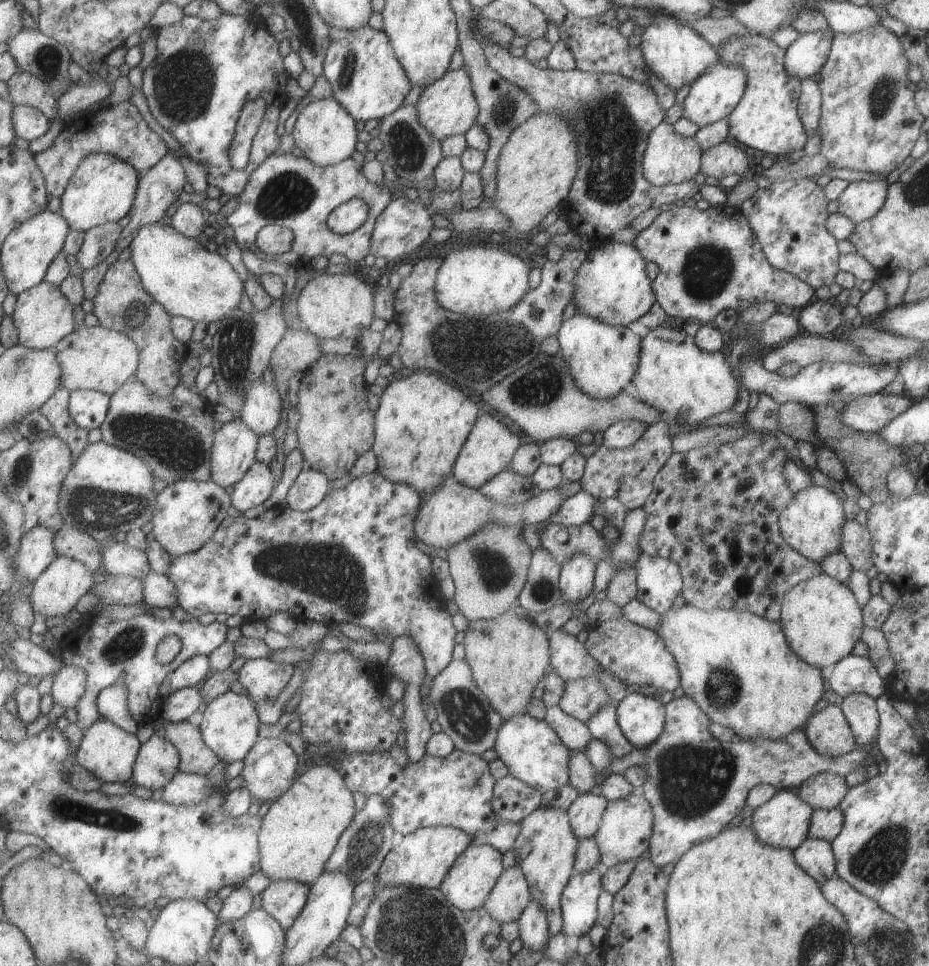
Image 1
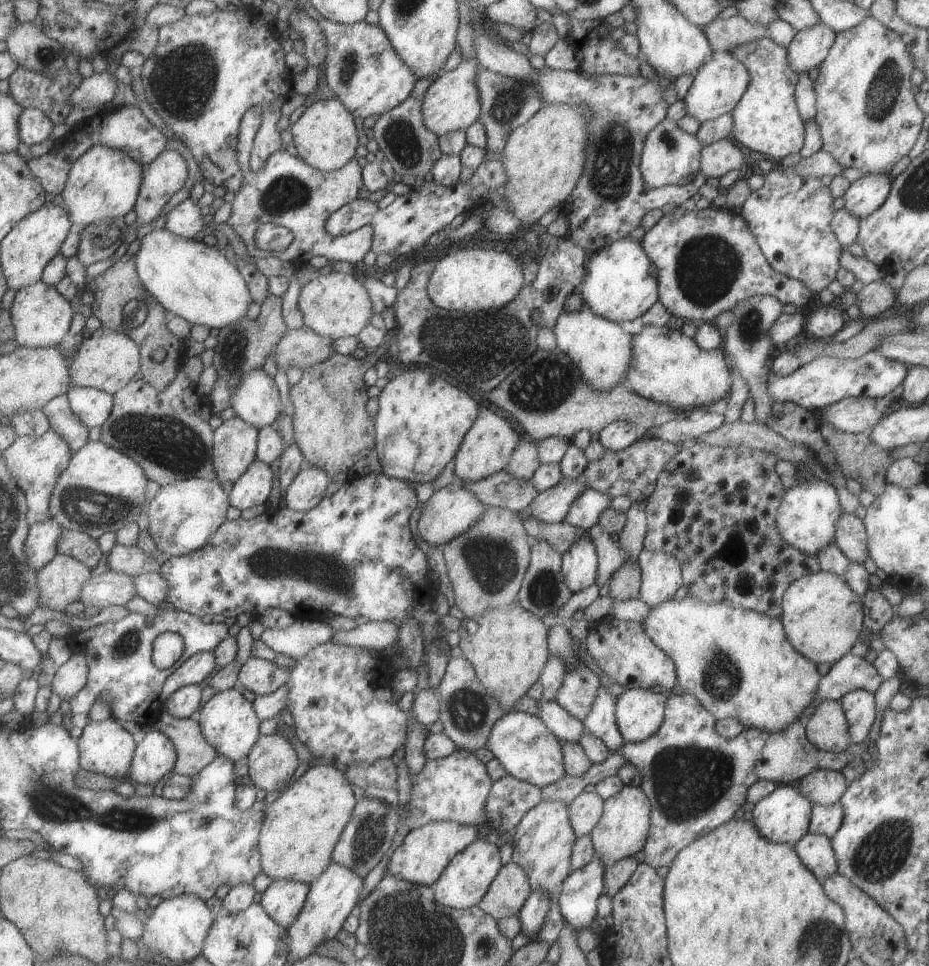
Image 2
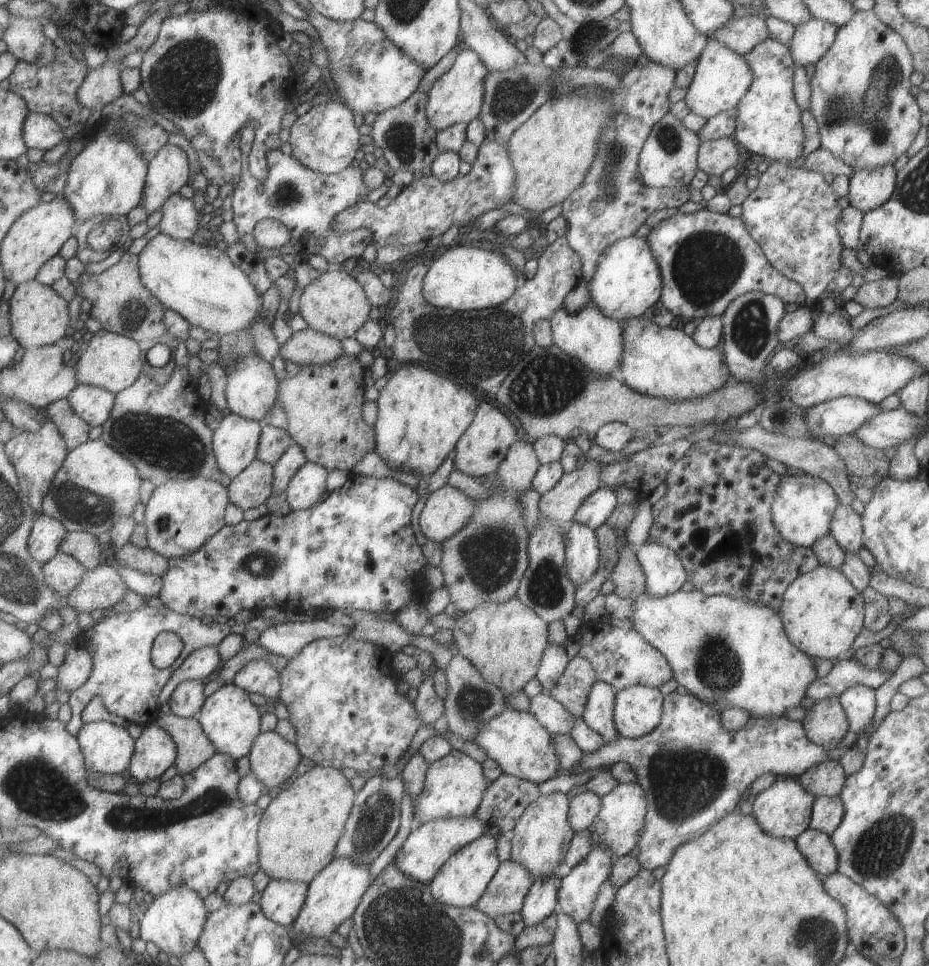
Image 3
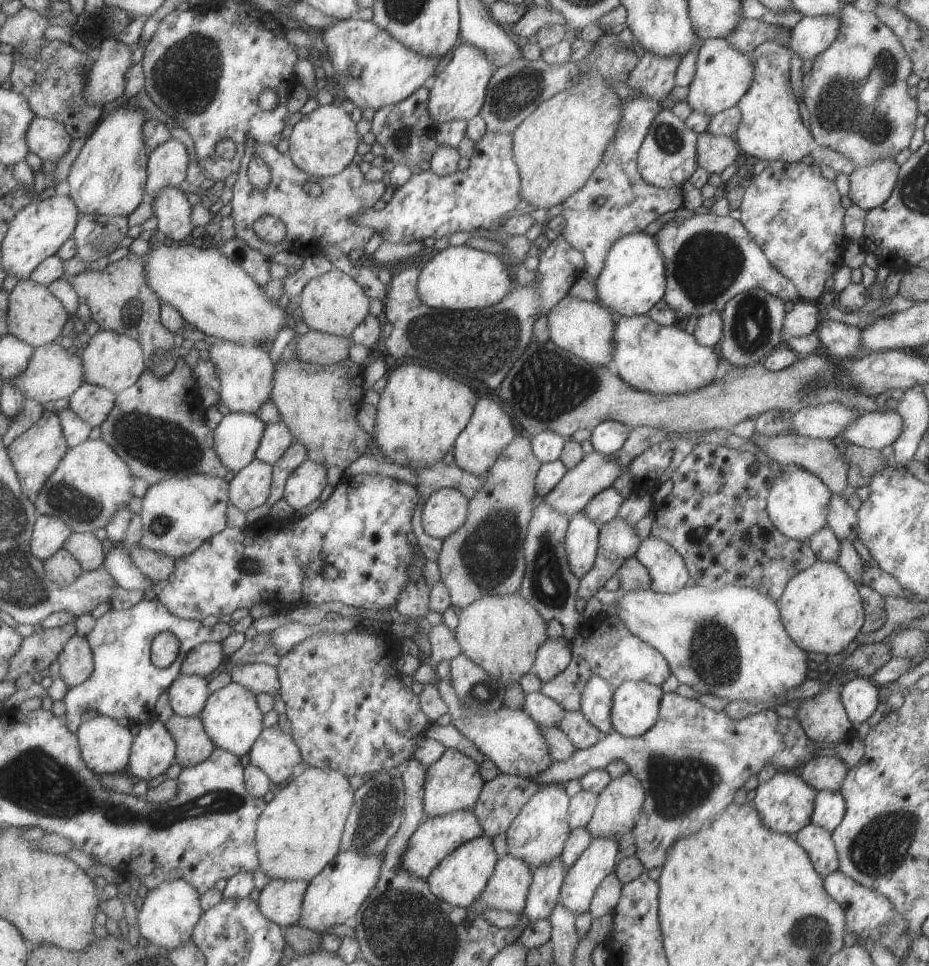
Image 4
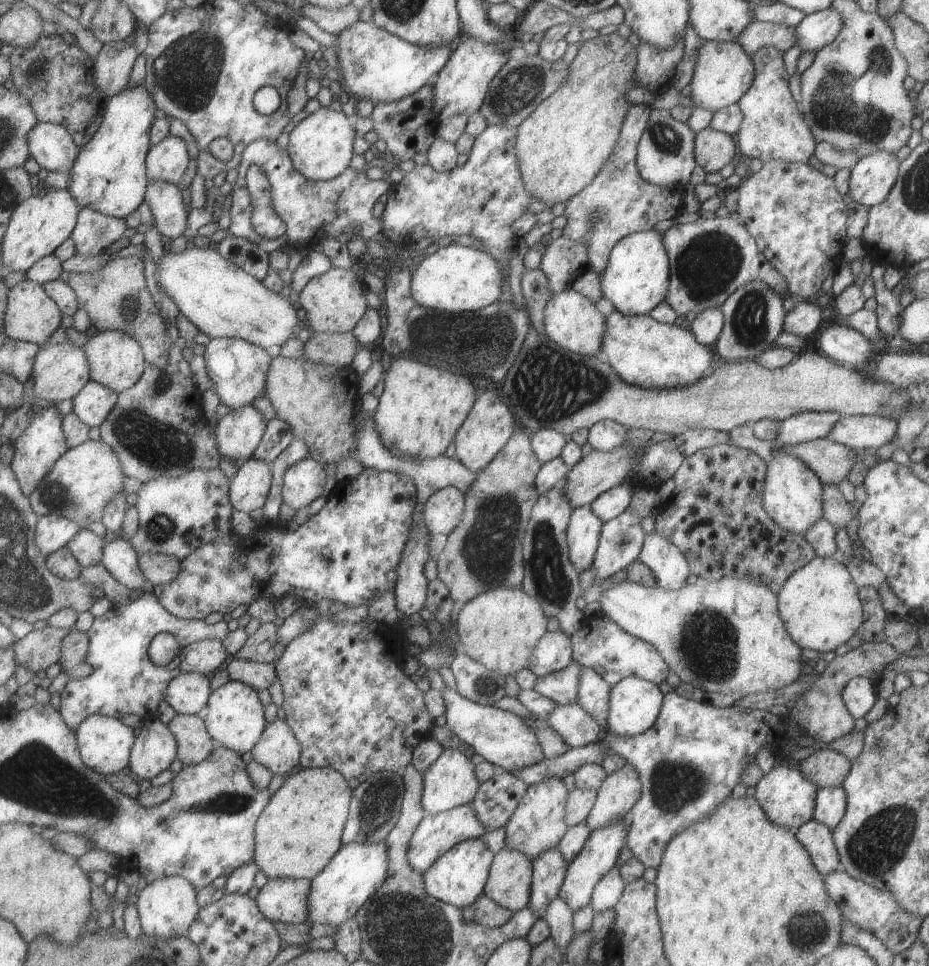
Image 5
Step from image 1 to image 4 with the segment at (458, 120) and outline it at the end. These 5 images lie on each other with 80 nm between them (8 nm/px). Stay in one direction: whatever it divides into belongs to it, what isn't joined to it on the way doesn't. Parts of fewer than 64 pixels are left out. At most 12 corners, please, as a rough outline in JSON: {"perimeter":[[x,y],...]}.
{"perimeter":[[462,42],[428,90],[435,124],[480,111],[497,71]]}

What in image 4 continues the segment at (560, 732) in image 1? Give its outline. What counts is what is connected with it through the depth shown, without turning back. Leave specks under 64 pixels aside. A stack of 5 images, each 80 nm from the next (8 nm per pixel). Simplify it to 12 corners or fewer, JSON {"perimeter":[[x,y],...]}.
{"perimeter":[[543,693],[524,694],[523,710],[541,727],[557,727],[564,708]]}

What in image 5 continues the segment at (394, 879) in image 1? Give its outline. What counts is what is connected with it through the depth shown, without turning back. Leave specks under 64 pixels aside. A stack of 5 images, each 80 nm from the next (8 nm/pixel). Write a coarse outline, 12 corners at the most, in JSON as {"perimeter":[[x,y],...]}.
{"perimeter":[[470,805],[426,814],[407,862],[423,874],[438,856],[486,830]]}

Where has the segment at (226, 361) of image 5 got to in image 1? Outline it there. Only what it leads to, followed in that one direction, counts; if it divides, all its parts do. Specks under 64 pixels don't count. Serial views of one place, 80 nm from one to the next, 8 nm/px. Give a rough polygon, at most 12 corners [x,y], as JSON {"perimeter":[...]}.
{"perimeter":[[263,380],[247,392],[243,422],[272,434],[281,418],[276,386]]}

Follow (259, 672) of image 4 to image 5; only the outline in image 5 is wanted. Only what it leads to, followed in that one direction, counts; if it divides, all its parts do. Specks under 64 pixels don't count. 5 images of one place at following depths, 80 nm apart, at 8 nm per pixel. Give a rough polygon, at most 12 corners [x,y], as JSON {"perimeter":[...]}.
{"perimeter":[[233,658],[226,670],[233,681],[257,690],[277,678],[272,663]]}

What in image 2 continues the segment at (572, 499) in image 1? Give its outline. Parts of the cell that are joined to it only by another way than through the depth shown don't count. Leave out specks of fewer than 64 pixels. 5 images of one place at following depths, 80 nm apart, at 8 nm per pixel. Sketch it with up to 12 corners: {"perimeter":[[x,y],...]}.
{"perimeter":[[591,488],[571,502],[564,523],[588,531],[611,498]]}

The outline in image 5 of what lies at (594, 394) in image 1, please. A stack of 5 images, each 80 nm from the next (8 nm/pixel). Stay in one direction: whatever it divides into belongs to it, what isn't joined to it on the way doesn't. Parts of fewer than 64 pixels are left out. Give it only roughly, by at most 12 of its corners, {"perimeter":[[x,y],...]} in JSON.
{"perimeter":[[570,288],[544,306],[544,334],[600,357],[605,317]]}

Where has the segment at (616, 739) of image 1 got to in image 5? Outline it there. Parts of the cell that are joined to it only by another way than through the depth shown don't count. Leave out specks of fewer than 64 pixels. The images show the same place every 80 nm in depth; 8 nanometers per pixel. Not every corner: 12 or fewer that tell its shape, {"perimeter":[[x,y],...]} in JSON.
{"perimeter":[[581,667],[576,702],[604,730],[610,686]]}

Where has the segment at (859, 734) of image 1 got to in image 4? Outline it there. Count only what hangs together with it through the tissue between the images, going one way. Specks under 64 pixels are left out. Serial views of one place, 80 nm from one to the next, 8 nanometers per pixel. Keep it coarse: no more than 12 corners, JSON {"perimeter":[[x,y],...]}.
{"perimeter":[[853,676],[841,686],[842,707],[852,722],[865,722],[879,701],[878,687]]}

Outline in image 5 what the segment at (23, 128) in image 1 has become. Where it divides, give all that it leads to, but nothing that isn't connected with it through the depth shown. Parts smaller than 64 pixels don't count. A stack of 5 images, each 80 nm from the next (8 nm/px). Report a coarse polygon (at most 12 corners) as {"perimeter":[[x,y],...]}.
{"perimeter":[[39,121],[31,157],[47,171],[68,172],[81,149],[62,124]]}

